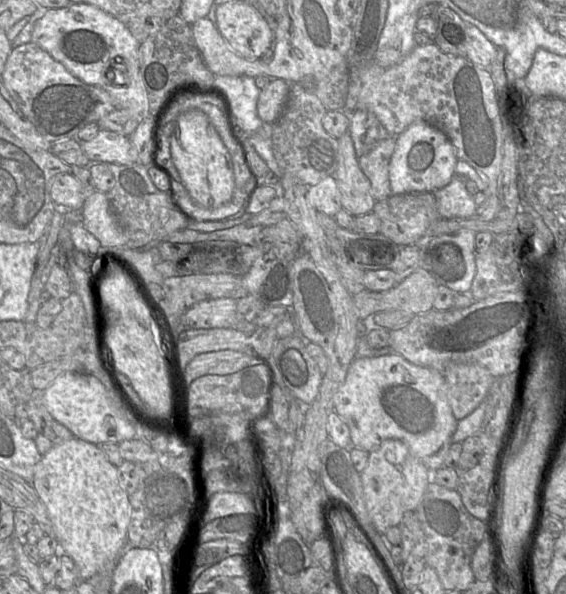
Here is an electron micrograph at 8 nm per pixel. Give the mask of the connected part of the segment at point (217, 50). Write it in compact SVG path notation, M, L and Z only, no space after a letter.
M201 18L191 25L196 47L215 76L249 76L268 75L270 61L249 61L230 49L218 32L215 23L209 18Z

